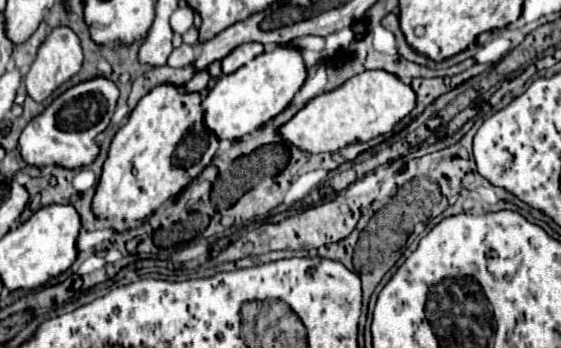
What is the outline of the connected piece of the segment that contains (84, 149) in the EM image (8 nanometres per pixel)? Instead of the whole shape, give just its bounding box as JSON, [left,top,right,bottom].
[19,77,119,169]

